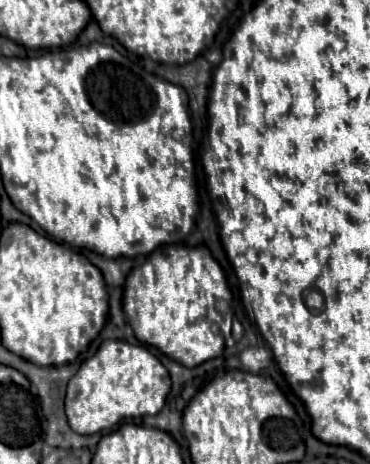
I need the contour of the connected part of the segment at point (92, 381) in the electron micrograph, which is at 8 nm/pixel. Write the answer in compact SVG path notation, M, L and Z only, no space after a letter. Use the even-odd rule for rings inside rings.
M104 340L98 352L86 358L76 370L76 374L70 378L66 388L64 408L66 408L68 424L76 434L96 434L100 430L112 428L124 418L158 414L164 406L168 392L170 392L168 370L162 366L162 362L154 354L150 354L144 346L134 346L134 344L128 344L126 340Z

